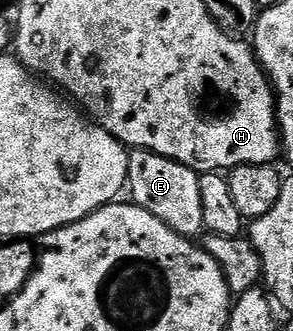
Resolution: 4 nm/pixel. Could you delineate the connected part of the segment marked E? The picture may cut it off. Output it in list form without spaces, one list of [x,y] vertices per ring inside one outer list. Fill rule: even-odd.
[[[132,149],[128,153],[126,189],[131,190],[130,201],[134,205],[145,208],[161,224],[165,224],[173,232],[183,238],[198,239],[204,233],[201,216],[201,184],[199,174],[172,158],[161,156],[152,150]]]

